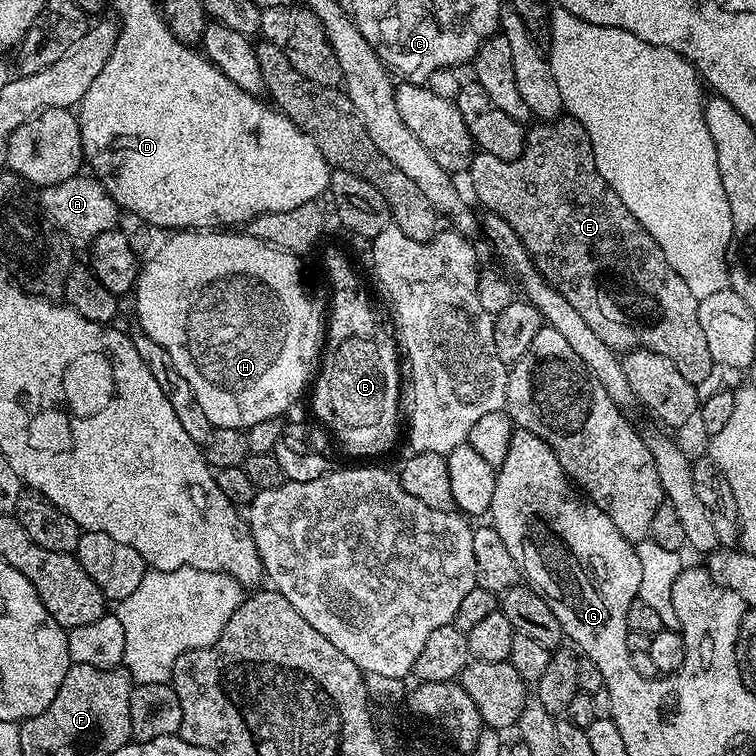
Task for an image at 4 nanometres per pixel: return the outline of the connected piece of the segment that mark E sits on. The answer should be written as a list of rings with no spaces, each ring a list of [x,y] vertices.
[[[561,115],[559,120],[540,122],[537,128],[529,127],[524,138],[524,149],[518,158],[503,160],[494,154],[477,151],[468,167],[467,179],[472,179],[476,196],[485,204],[489,213],[496,213],[513,227],[522,246],[529,252],[537,270],[566,298],[582,319],[598,334],[598,338],[617,354],[634,348],[654,350],[670,358],[678,366],[678,374],[686,382],[700,386],[714,371],[710,349],[698,323],[699,299],[678,278],[678,270],[666,262],[666,254],[654,238],[626,210],[622,198],[598,174],[586,126],[573,116]]]

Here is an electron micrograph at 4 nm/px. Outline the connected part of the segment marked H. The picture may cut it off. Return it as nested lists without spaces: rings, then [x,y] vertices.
[[[180,230],[172,236],[141,267],[136,278],[134,297],[136,296],[136,316],[140,319],[139,331],[145,332],[166,354],[170,354],[170,362],[178,366],[178,374],[190,382],[190,390],[194,390],[194,398],[198,398],[198,406],[202,406],[202,414],[212,423],[213,428],[239,428],[246,430],[254,426],[254,422],[266,422],[266,418],[283,417],[284,411],[299,398],[305,395],[314,376],[314,365],[318,360],[316,347],[322,344],[322,320],[316,317],[312,309],[312,300],[300,281],[300,263],[291,252],[283,252],[272,244],[264,244],[258,238],[241,234],[236,230]]]

